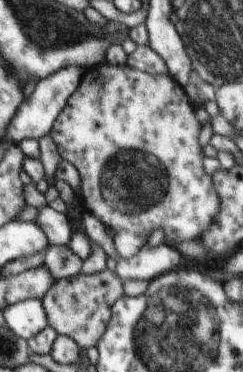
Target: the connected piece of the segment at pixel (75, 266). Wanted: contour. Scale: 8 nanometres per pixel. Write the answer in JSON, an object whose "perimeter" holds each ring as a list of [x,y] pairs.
{"perimeter":[[[49,245],[45,249],[44,266],[51,272],[55,281],[79,275],[83,262],[67,245]]]}

